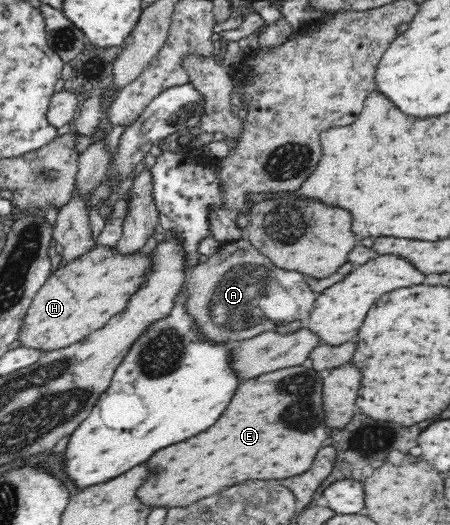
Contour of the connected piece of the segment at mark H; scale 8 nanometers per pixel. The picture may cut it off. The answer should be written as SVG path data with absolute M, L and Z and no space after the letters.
M96 245L82 257L63 262L35 293L18 333L20 345L46 352L59 350L103 328L144 285L146 275L152 273L151 257L140 251L121 255L116 248Z

